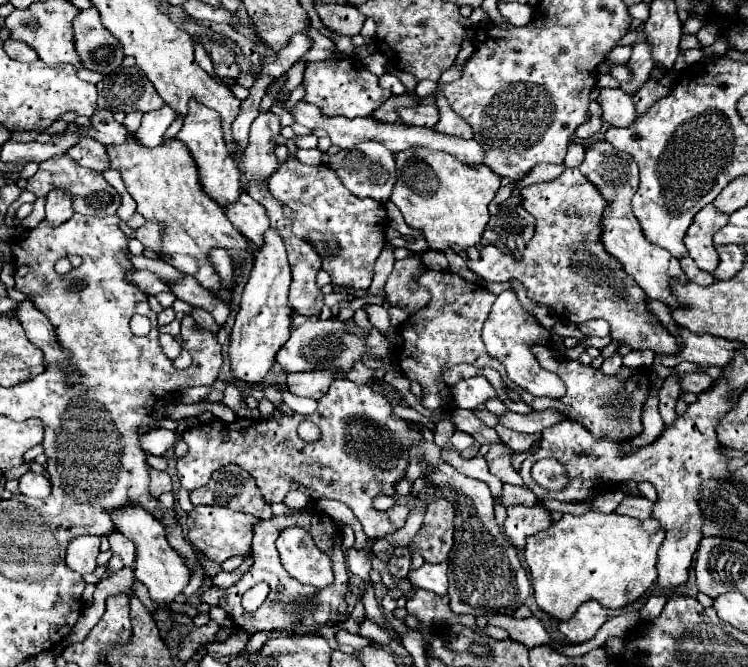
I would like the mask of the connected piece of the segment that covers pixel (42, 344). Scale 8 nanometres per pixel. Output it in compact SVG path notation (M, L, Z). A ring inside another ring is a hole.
M31 300L19 302L13 312L17 314L29 342L33 342L37 348L43 350L45 364L67 360L67 354L59 348L59 344L55 344L55 330L51 326L51 322L47 320L47 316L43 312L39 312L35 308L35 304Z

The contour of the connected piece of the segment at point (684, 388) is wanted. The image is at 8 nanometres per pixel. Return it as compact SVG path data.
M679 374L677 378L681 384L681 392L699 394L699 392L705 392L713 384L711 376L707 376L707 374Z

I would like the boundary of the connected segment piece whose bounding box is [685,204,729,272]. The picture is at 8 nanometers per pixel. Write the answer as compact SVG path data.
M707 204L703 212L697 212L695 220L691 222L691 228L685 236L685 248L689 256L695 260L695 264L705 270L713 272L717 268L717 252L713 248L713 234L723 228L729 220L729 214L719 212L713 204Z

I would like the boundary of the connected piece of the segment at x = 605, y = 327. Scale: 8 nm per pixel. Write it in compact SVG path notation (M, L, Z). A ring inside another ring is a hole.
M593 319L578 326L585 336L609 336L609 324L603 319Z

